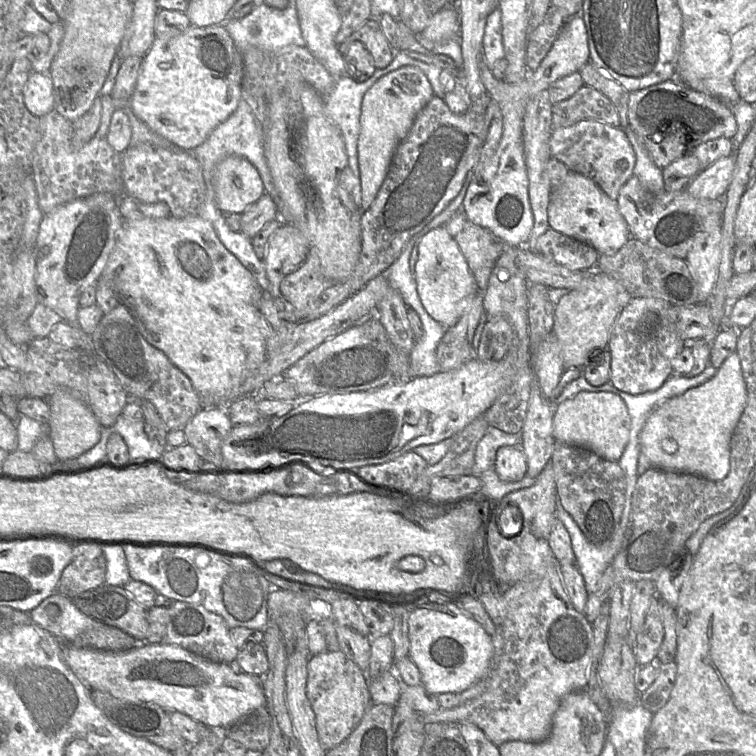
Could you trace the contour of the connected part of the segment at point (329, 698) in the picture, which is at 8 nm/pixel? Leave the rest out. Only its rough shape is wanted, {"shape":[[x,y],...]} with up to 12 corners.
{"shape":[[341,650],[310,656],[307,696],[326,752],[371,702]]}

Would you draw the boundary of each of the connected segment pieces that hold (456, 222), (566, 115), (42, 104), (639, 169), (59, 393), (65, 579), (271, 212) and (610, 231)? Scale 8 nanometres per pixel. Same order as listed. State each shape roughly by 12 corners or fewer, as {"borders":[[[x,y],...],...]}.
{"borders":[[[462,210],[443,226],[484,292],[506,244]],[[586,84],[552,105],[551,128],[595,119],[620,127],[613,102]],[[32,72],[24,103],[35,117],[54,110],[48,73]],[[628,125],[636,155],[633,175],[653,193],[665,192],[663,169]],[[69,389],[48,397],[47,433],[59,461],[98,443],[101,424]],[[101,546],[73,548],[57,590],[70,599],[105,583]],[[264,193],[241,214],[240,233],[252,240],[279,219]],[[570,171],[551,228],[614,254],[631,238],[617,200]]]}

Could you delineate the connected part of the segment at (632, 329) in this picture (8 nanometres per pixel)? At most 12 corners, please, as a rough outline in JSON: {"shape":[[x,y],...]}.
{"shape":[[634,297],[607,348],[610,380],[638,395],[672,376],[687,345],[670,304]]}

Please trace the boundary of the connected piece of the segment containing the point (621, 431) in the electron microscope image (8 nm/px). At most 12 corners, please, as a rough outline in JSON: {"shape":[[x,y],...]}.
{"shape":[[582,391],[554,408],[555,440],[618,462],[624,401]]}

